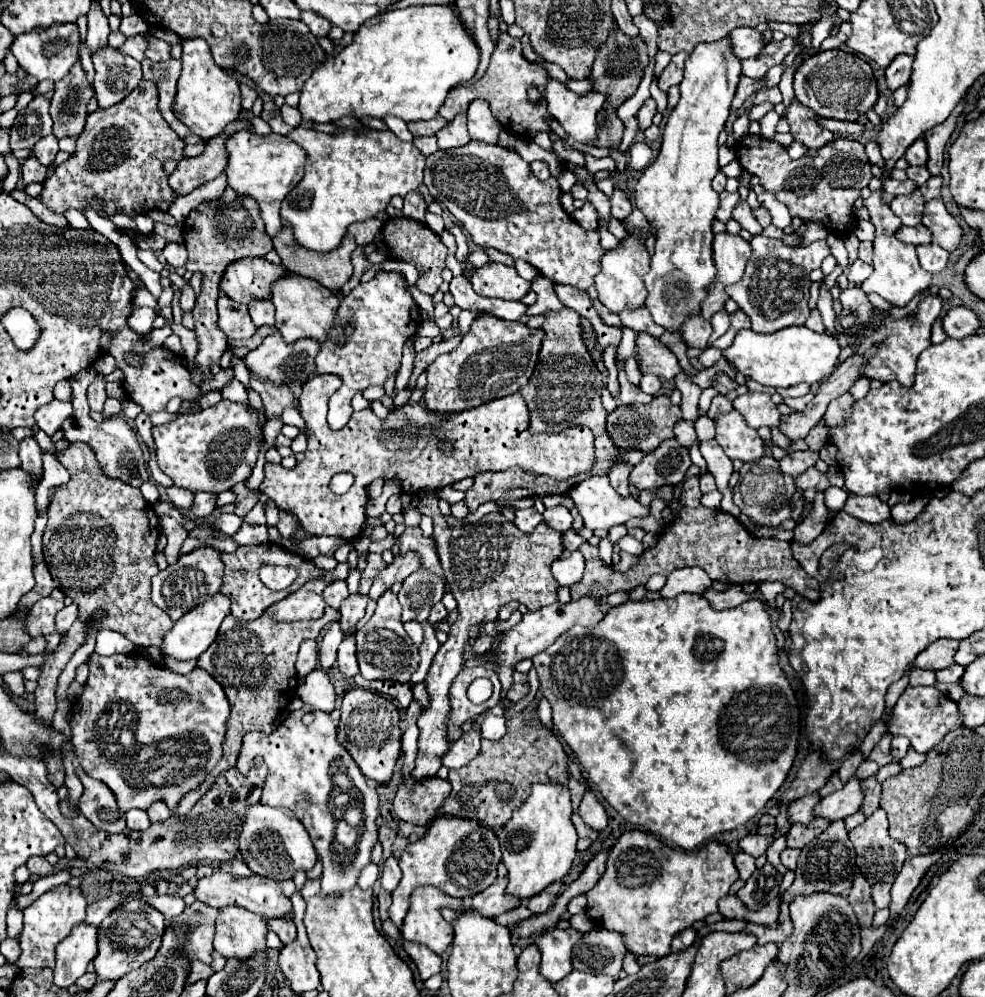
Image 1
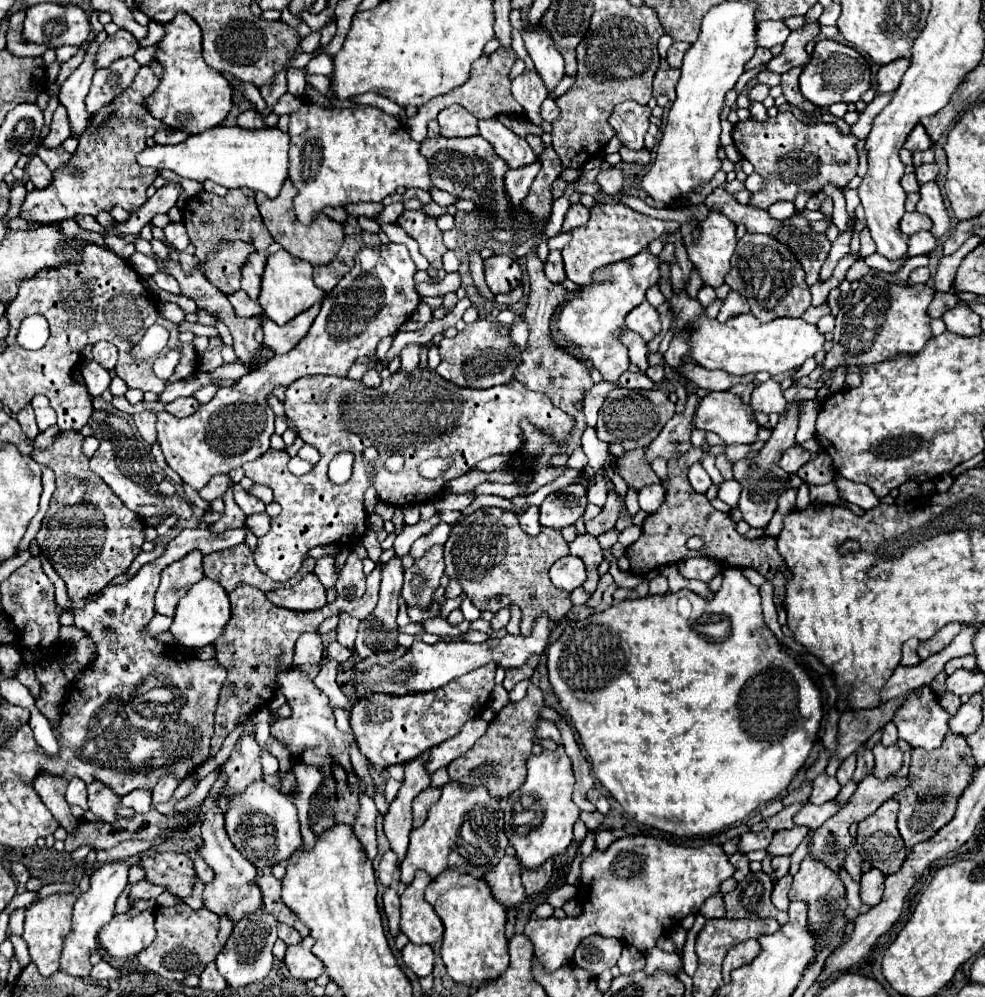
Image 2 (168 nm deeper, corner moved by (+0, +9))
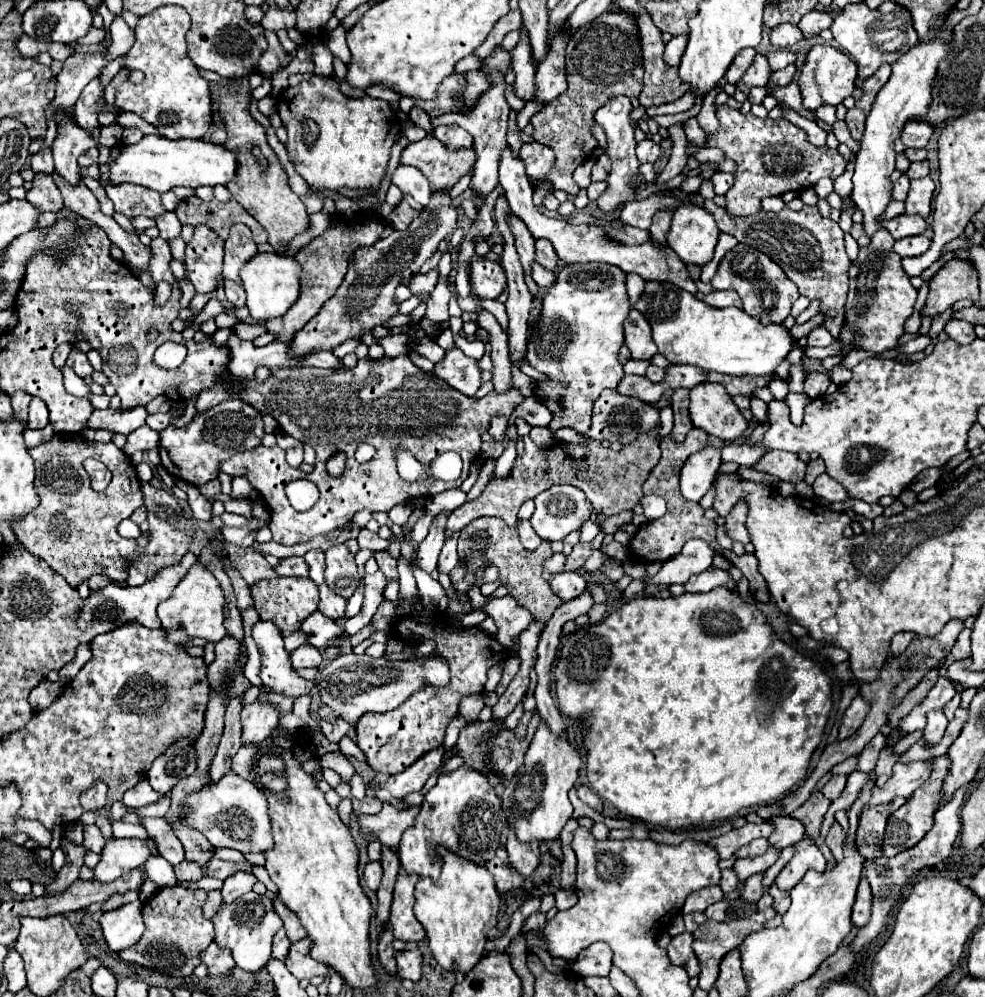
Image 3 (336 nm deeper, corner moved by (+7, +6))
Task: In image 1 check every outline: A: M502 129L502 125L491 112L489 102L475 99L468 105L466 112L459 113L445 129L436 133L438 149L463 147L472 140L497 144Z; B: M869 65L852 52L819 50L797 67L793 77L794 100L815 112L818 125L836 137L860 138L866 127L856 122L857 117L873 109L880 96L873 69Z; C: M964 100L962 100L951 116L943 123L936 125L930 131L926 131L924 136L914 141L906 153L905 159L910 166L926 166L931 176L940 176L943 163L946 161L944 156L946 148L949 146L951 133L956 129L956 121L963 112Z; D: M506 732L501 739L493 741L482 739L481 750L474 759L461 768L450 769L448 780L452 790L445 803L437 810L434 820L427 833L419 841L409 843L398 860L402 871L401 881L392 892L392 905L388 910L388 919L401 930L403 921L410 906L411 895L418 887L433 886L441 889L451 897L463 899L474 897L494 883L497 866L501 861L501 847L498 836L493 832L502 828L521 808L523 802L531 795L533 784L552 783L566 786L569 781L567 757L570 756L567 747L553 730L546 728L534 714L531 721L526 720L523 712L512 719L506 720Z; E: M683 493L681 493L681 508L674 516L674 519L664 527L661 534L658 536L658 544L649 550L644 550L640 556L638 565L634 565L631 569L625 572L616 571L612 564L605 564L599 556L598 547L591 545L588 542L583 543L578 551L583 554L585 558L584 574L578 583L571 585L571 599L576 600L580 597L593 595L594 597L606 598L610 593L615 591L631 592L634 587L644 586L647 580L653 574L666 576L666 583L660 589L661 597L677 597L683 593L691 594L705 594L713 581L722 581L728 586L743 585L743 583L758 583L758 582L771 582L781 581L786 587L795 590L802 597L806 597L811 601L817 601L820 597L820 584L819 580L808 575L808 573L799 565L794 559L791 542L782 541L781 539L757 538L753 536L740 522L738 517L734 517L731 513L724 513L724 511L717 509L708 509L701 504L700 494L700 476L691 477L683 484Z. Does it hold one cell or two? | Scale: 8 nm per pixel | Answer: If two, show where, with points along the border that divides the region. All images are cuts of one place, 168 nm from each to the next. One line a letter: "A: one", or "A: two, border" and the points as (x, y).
A: two, border (466, 112), (465, 123), (471, 140)
B: two, border (818, 118), (837, 118), (855, 122)
C: two, border (924, 136), (927, 148), (926, 165)
D: two, border (434, 818), (440, 815), (463, 816), (466, 819), (476, 820), (492, 832)
E: two, border (666, 576), (674, 568), (699, 566), (712, 581)

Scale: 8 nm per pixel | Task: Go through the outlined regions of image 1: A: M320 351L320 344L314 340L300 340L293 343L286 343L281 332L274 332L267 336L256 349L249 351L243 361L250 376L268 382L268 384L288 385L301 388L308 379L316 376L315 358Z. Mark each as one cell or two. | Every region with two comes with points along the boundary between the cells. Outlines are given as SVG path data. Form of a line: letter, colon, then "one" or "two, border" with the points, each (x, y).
A: one

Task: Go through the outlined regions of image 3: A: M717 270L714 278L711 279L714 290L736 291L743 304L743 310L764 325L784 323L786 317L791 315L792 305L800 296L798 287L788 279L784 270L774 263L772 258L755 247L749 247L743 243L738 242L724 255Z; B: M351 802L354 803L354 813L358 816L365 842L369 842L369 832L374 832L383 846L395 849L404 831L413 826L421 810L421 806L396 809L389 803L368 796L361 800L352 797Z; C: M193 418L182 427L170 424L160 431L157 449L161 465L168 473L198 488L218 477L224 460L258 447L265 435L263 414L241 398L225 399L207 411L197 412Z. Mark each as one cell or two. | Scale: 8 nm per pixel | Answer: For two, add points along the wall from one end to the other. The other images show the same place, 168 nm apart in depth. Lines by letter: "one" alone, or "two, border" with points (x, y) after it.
A: one
B: two, border (384, 803), (378, 812), (360, 814), (358, 816)
C: one

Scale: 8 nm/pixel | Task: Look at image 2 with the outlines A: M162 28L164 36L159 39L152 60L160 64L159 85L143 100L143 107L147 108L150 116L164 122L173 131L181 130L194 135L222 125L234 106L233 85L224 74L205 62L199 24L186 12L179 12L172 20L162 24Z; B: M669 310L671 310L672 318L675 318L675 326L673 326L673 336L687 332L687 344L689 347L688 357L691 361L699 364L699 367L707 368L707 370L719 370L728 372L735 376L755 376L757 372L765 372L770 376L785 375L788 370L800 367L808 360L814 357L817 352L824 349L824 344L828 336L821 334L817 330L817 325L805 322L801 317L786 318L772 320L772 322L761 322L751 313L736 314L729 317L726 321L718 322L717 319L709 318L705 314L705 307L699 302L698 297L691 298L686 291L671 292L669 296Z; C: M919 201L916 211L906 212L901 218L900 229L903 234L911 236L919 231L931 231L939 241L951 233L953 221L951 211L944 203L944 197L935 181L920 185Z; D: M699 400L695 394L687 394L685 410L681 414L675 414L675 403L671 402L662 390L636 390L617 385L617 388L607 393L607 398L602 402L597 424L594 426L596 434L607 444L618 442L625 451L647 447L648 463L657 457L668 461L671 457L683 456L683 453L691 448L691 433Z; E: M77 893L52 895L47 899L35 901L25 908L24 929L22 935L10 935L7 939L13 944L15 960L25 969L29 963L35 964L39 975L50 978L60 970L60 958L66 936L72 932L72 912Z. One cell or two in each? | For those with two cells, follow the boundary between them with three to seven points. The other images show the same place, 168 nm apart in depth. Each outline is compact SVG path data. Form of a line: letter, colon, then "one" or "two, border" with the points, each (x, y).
A: one
B: one
C: two, border (915, 211), (928, 217), (931, 221), (930, 230)
D: two, border (674, 413), (648, 444), (648, 447)
E: two, border (21, 935), (26, 943), (32, 962)

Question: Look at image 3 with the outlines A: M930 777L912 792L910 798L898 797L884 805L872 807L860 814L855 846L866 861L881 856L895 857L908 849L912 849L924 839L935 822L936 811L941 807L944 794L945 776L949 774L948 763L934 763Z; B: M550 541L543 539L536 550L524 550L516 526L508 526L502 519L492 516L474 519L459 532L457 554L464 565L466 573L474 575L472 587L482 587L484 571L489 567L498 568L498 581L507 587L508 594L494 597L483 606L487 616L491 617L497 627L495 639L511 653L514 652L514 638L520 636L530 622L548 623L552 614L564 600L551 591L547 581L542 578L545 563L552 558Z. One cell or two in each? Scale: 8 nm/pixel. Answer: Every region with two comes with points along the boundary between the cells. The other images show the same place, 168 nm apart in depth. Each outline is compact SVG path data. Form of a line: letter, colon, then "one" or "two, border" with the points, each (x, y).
A: two, border (907, 798), (887, 818), (880, 844), (883, 855)
B: two, border (508, 594), (531, 614), (533, 621)

